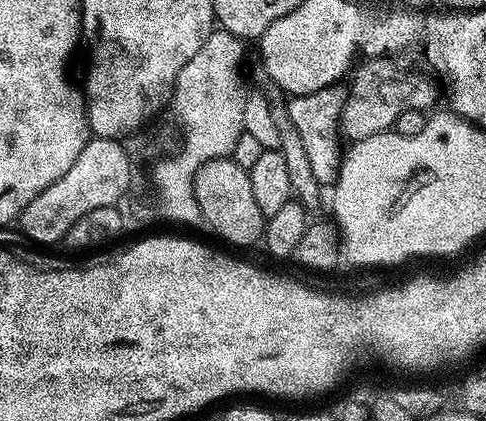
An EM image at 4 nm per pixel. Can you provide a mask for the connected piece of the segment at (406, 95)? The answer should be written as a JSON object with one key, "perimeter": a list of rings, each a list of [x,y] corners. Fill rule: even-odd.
{"perimeter":[[[391,56],[374,57],[365,60],[365,65],[361,64],[351,74],[352,86],[347,86],[340,116],[340,135],[345,142],[361,141],[375,133],[391,130],[402,111],[428,111],[433,108],[431,105],[436,101],[437,82],[427,81],[412,69],[403,69],[396,61],[399,60]]]}

